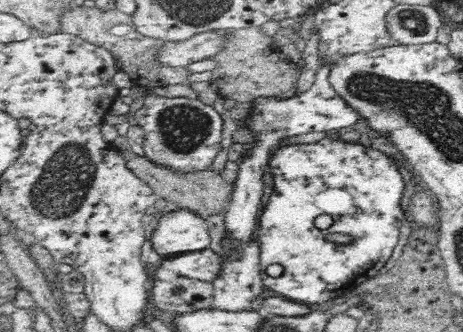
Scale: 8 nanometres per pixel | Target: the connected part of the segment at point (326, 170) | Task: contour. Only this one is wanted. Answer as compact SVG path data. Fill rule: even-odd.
M323 139L312 144L273 145L269 149L269 157L274 191L260 216L256 231L266 289L289 300L314 304L335 299L375 277L391 258L401 235L401 221L408 217L401 208L405 181L397 167L393 167L381 151L365 151L363 145L353 145L337 139ZM319 215L331 215L333 225L329 229L317 229L315 217ZM334 233L350 235L354 240L348 244L336 244L327 240L327 235ZM273 263L279 263L284 269L278 277L268 276L264 272Z

